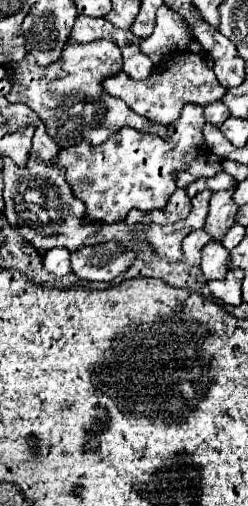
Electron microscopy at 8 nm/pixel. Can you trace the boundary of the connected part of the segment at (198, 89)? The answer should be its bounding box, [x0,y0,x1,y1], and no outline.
[104,52,226,124]

